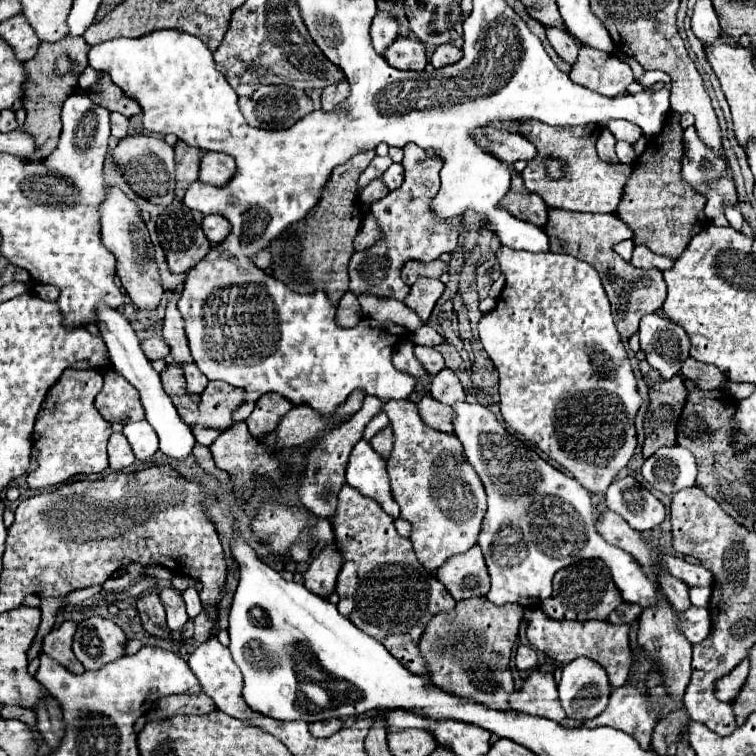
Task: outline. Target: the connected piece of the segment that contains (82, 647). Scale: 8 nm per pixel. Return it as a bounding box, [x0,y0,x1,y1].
[73,616,125,670]

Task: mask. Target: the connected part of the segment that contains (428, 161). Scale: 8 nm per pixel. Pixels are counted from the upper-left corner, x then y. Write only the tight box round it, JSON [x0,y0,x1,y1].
[349,144,457,300]

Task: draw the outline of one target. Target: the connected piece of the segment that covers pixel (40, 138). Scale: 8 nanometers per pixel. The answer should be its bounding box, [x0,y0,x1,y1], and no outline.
[23,36,89,160]

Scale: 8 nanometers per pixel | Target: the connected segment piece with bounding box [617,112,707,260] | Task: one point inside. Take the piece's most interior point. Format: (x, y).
(662, 209)

